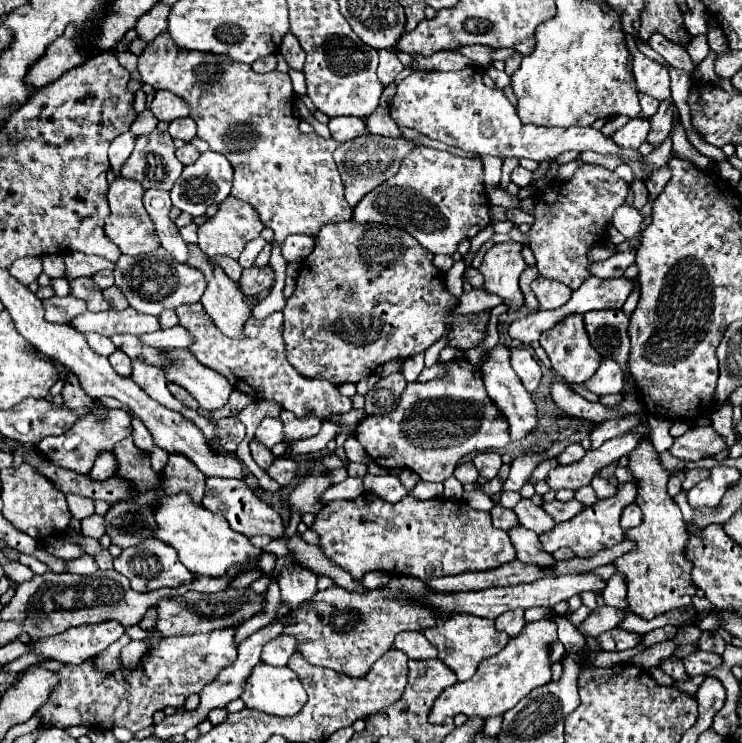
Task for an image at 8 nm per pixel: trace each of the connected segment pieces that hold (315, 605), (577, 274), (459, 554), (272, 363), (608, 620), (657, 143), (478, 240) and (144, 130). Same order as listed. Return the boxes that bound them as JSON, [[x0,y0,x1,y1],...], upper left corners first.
[[279,587,435,677],[529,165,629,291],[313,493,515,579],[175,303,353,419],[579,605,625,637],[647,101,673,147],[469,225,494,254],[131,109,157,135]]

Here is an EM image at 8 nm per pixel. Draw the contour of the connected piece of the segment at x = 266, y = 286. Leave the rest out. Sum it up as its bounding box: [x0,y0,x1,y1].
[239,267,273,295]

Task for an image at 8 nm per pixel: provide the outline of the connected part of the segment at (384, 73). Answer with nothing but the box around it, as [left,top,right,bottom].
[377,49,403,85]

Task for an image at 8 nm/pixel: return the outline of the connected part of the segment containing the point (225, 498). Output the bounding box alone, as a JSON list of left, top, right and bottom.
[203,477,285,539]

